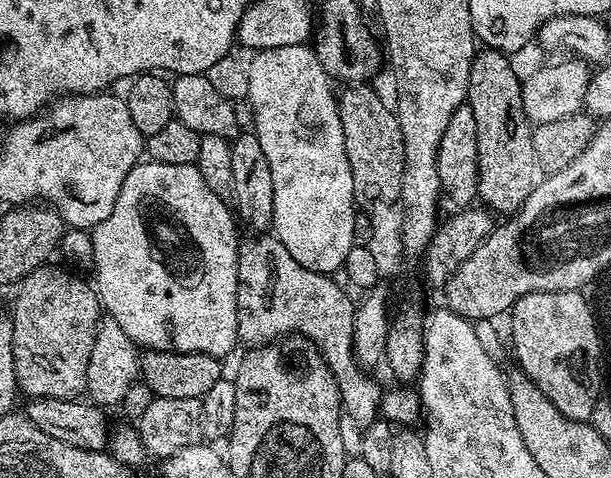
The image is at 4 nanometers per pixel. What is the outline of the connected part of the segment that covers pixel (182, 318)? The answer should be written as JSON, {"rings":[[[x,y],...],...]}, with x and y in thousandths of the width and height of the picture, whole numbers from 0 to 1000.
{"rings":[[[227,339],[218,349],[214,364],[208,364],[208,372],[195,397],[195,414],[188,414],[188,439],[182,439],[182,448],[175,448],[175,456],[169,456],[169,464],[162,464],[157,477],[151,479],[149,485],[152,504],[149,550],[152,548],[152,569],[159,575],[159,586],[155,584],[155,600],[159,605],[159,623],[165,630],[170,659],[180,669],[195,674],[195,682],[201,682],[208,707],[214,707],[219,720],[229,724],[232,730],[249,732],[252,736],[324,736],[326,741],[368,749],[368,743],[372,743],[381,726],[390,726],[391,720],[388,709],[388,521],[391,517],[391,492],[388,494],[386,475],[390,477],[390,471],[385,467],[385,452],[378,441],[376,429],[370,425],[358,406],[352,406],[352,397],[345,397],[345,389],[339,389],[339,381],[332,381],[332,364],[326,364],[321,343],[283,347],[249,339]]]}

